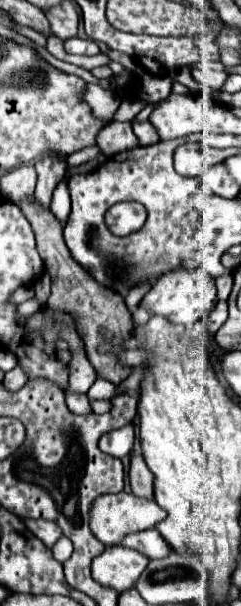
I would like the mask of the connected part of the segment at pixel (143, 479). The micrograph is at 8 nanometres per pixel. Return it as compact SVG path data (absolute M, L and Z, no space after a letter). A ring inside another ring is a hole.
M134 455L132 457L132 465L130 465L130 485L132 485L132 493L136 497L154 499L154 487L152 487L152 483L154 483L154 475L146 467L142 455Z

